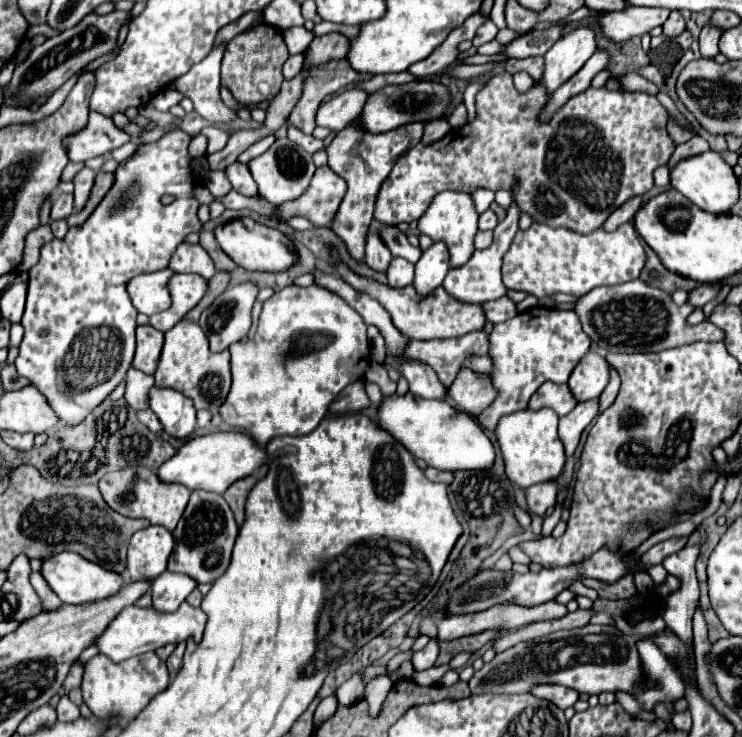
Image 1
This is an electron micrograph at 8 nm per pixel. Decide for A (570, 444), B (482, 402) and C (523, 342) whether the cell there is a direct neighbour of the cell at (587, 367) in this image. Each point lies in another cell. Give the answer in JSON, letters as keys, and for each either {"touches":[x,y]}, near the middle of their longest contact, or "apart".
{"A":{"touches":[588,399]},"B":"apart","C":{"touches":[577,364]}}

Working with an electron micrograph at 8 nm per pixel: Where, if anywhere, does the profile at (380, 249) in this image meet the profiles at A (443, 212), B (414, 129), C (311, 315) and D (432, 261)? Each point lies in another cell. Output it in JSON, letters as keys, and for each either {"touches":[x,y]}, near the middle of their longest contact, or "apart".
{"A":"apart","B":{"touches":[364,245]},"C":"apart","D":"apart"}

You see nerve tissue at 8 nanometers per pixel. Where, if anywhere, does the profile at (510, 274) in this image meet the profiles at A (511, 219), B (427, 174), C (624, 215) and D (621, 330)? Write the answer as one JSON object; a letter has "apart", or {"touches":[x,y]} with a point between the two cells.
{"A":{"touches":[503,258]},"B":{"touches":[566,228]},"C":{"touches":[615,228]},"D":{"touches":[608,285]}}

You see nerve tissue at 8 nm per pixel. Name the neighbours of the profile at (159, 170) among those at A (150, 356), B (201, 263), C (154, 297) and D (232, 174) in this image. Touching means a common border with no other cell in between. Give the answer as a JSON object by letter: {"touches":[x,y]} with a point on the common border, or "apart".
{"A":{"touches":[134,347]},"B":{"touches":[173,252]},"C":{"touches":[135,276]},"D":"apart"}

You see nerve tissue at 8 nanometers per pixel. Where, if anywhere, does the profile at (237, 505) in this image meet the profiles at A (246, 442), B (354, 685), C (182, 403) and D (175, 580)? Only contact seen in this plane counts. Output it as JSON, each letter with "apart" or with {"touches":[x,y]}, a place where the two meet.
{"A":{"touches":[235,481]},"B":"apart","C":"apart","D":"apart"}

